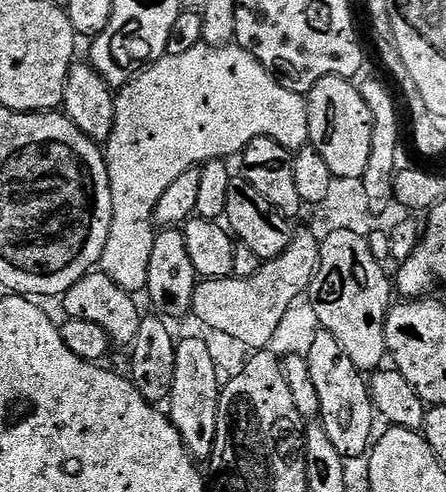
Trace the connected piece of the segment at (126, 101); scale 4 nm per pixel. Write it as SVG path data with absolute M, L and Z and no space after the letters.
M200 44L189 48L189 52L181 52L181 56L167 54L118 87L113 132L105 144L113 220L109 240L105 240L105 252L99 261L102 273L132 296L138 295L138 290L139 293L146 291L149 256L157 233L157 200L161 200L181 172L202 167L205 162L230 159L230 154L242 155L243 149L258 138L277 140L277 144L292 152L303 149L309 142L307 99L286 90L256 58L237 44Z

